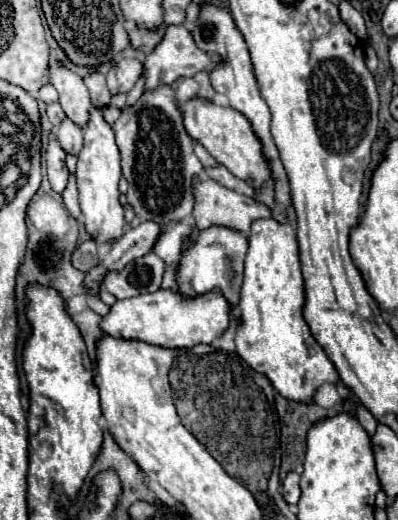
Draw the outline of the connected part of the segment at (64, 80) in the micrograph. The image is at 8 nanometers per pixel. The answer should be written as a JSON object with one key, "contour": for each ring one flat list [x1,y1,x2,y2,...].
{"contour":[[51,65,51,85,59,93,59,103,67,119,71,119,79,127,85,127,89,123,89,111,93,109,93,105,83,79,63,65]]}

